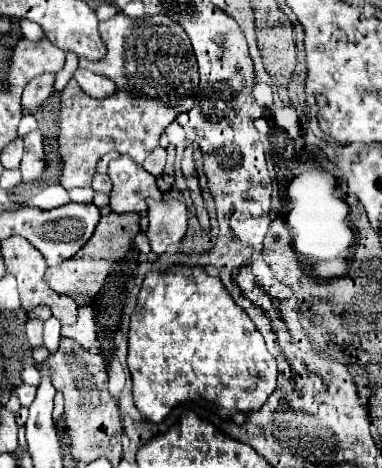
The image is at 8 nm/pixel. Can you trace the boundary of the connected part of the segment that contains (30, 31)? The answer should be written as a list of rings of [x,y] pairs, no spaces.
[[[19,19],[19,23],[21,23],[21,31],[23,31],[23,35],[27,37],[27,39],[35,39],[35,41],[39,41],[39,37],[41,37],[41,27],[37,27],[37,23],[31,23],[31,21],[27,21],[27,19]]]

